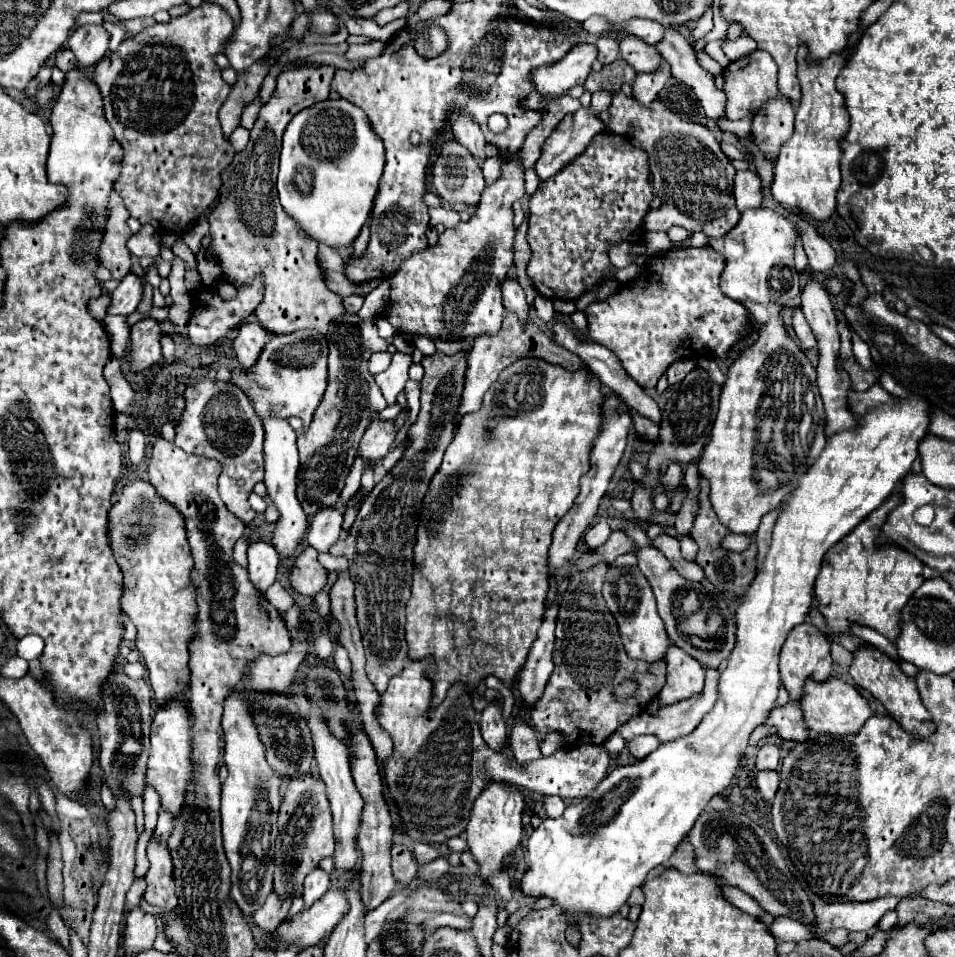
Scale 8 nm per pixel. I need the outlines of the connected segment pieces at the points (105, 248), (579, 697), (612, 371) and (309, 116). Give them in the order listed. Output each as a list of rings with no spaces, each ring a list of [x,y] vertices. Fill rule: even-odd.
[[[118,204],[110,210],[108,216],[108,226],[106,226],[106,236],[100,246],[100,262],[112,272],[112,278],[122,280],[132,266],[130,260],[130,250],[126,246],[128,238],[132,236],[126,220],[128,220],[128,210],[124,204]]]
[[[606,562],[594,564],[588,570],[578,570],[570,580],[568,590],[562,594],[556,620],[554,672],[540,700],[532,708],[532,724],[540,734],[540,742],[548,732],[558,730],[566,736],[566,748],[576,748],[582,744],[602,744],[620,724],[624,724],[634,714],[644,712],[650,700],[660,694],[666,682],[666,660],[648,664],[628,658],[622,646],[616,618],[608,610],[602,596],[606,572]],[[632,674],[636,674],[640,690],[636,690],[634,698],[630,700],[614,700],[614,686],[622,678]]]
[[[556,320],[556,322],[554,322],[554,340],[556,340],[560,346],[564,346],[566,350],[570,350],[572,354],[576,354],[576,356],[588,366],[588,370],[592,370],[592,372],[602,380],[602,384],[606,384],[606,386],[612,388],[616,394],[620,394],[622,400],[624,400],[630,408],[634,408],[638,414],[650,418],[650,420],[656,422],[658,426],[662,424],[662,414],[660,414],[658,404],[632,380],[630,374],[626,374],[626,370],[622,368],[620,360],[616,358],[616,354],[614,354],[612,350],[608,350],[608,348],[604,348],[602,344],[596,344],[596,342],[584,342],[584,340],[580,340],[580,338],[574,334],[574,330],[572,330],[566,322],[562,322],[562,320]]]
[[[328,98],[298,112],[284,132],[280,152],[280,172],[278,172],[280,204],[284,206],[286,214],[296,220],[296,224],[310,240],[326,244],[330,248],[346,248],[358,238],[362,226],[370,218],[374,198],[378,192],[378,182],[384,172],[384,164],[386,164],[384,144],[374,134],[374,128],[370,126],[370,120],[364,114],[364,110],[360,110],[358,106],[354,106],[344,98],[338,100]]]

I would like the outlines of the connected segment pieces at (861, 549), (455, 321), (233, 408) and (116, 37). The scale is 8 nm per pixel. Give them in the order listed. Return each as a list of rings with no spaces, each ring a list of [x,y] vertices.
[[[892,494],[882,502],[880,508],[866,516],[848,536],[844,536],[826,552],[820,574],[814,582],[814,594],[818,598],[818,610],[826,616],[832,632],[848,634],[848,624],[858,622],[878,630],[888,640],[896,640],[900,608],[924,582],[924,564],[916,556],[908,554],[896,544],[876,544],[880,540],[888,512],[896,508],[900,500],[900,494]]]
[[[518,156],[512,162],[502,164],[500,180],[496,180],[490,188],[482,192],[478,202],[476,216],[470,222],[460,222],[456,228],[446,228],[440,234],[440,240],[434,248],[426,248],[422,252],[412,254],[412,258],[400,264],[400,270],[390,278],[392,294],[382,316],[400,316],[402,330],[412,334],[422,334],[428,338],[476,338],[482,334],[496,334],[502,326],[504,306],[500,298],[500,278],[506,278],[512,266],[512,242],[514,242],[514,226],[512,226],[512,204],[524,196],[524,170],[518,166]]]
[[[198,382],[188,386],[186,392],[186,412],[176,426],[174,444],[188,454],[214,458],[222,464],[222,474],[218,482],[220,498],[226,508],[244,520],[246,524],[254,520],[256,512],[248,504],[248,496],[256,482],[264,480],[264,428],[262,422],[252,414],[248,398],[242,390],[236,390],[230,382]]]
[[[104,22],[102,26],[104,26],[104,28],[108,30],[108,34],[110,34],[110,50],[118,50],[118,46],[122,44],[122,40],[126,38],[126,32],[124,32],[120,26],[112,24],[112,22]]]

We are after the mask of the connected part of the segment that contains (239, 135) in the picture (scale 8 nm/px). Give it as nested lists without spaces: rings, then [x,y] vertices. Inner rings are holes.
[[[238,124],[236,128],[234,128],[234,132],[230,134],[230,138],[228,138],[228,142],[232,144],[232,148],[236,150],[236,152],[240,152],[240,150],[244,150],[244,146],[248,144],[248,130],[242,126],[242,124]]]

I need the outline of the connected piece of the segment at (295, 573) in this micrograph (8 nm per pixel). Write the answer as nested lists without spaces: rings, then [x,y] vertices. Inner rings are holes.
[[[306,546],[292,568],[290,586],[306,596],[316,596],[328,584],[328,570],[318,562],[316,550]]]

